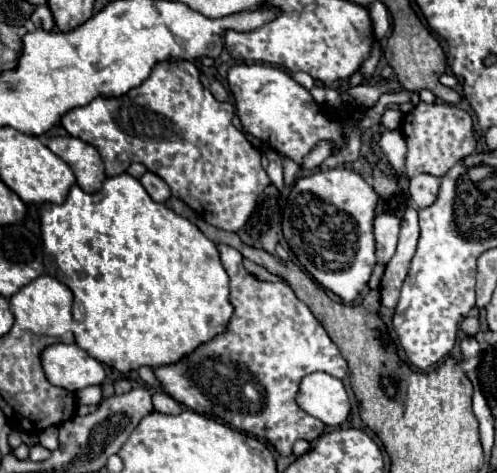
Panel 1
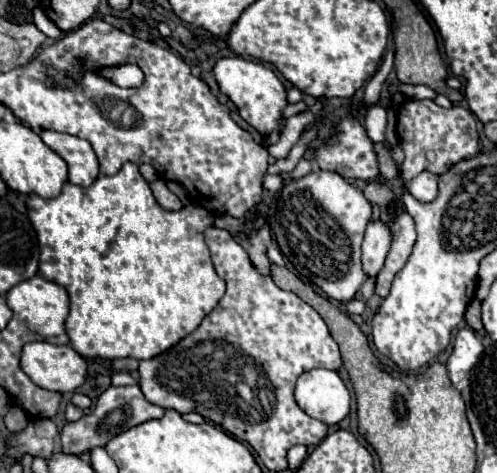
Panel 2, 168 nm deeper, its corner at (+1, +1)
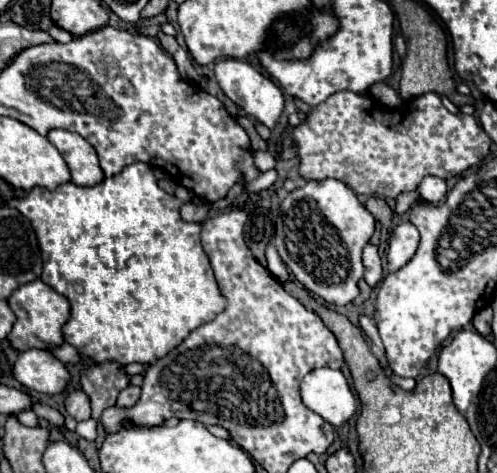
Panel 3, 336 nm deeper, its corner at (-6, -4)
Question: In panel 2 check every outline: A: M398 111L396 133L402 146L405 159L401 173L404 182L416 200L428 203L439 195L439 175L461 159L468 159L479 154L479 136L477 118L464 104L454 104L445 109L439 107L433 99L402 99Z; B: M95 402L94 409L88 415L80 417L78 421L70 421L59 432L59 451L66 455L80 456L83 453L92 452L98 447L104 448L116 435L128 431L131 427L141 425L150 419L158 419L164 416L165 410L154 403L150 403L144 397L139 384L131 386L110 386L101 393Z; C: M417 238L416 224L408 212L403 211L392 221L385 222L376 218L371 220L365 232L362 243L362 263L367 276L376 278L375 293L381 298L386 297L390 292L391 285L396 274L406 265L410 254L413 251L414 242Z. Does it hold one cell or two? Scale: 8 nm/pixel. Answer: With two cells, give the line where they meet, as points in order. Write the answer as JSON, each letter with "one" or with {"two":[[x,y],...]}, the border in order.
{"A":{"two":[[438,176],[433,172],[423,170],[407,183]]},"B":"one","C":{"two":[[390,222],[391,243],[385,261],[375,277]]}}

